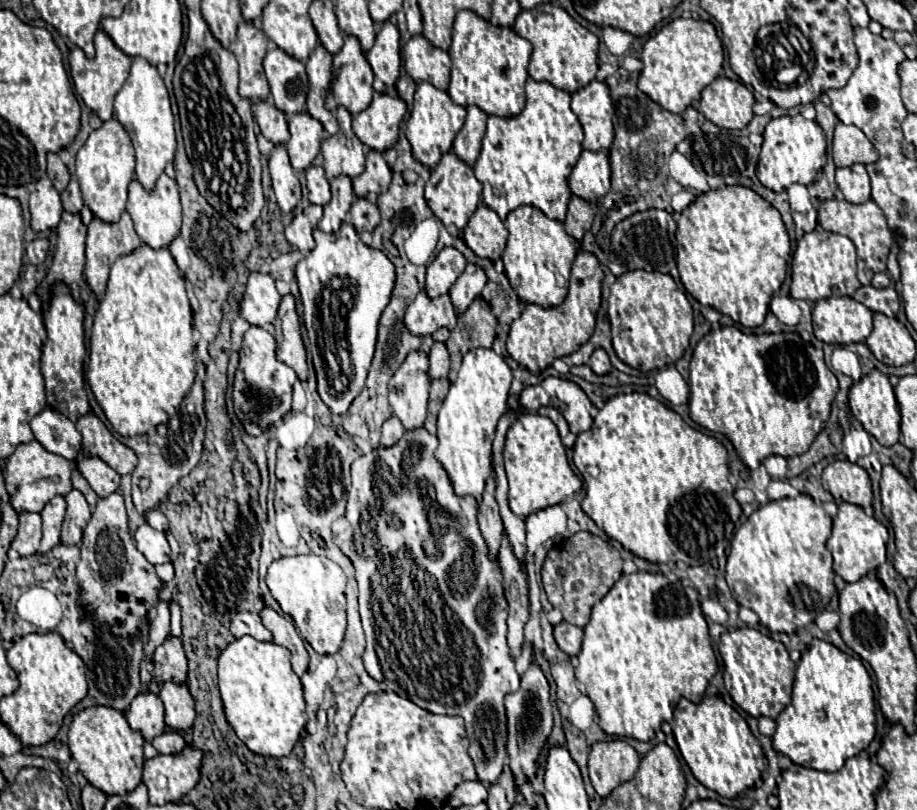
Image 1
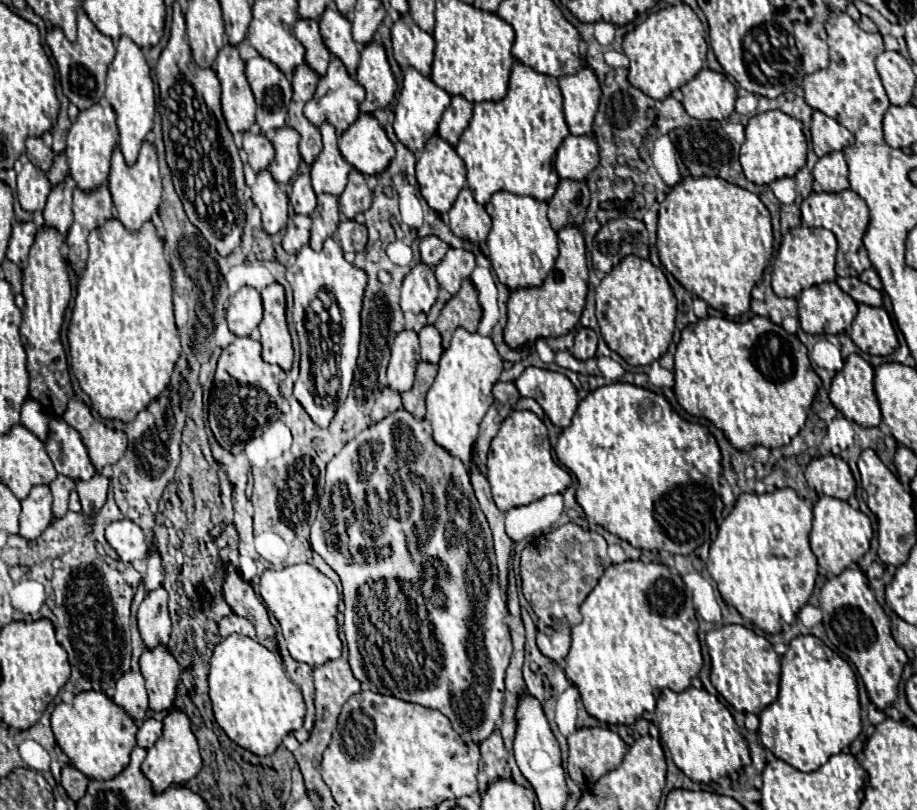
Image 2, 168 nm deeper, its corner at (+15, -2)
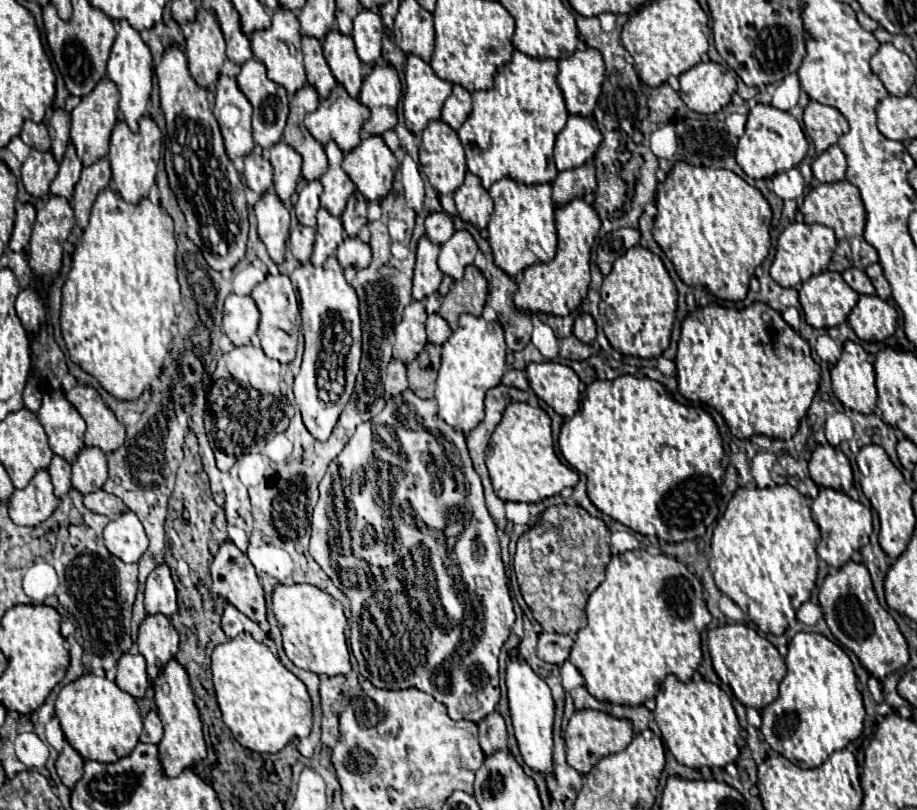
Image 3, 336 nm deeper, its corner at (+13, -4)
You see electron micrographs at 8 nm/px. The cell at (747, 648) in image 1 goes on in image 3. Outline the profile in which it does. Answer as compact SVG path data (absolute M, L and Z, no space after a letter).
M726 624L708 632L708 650L712 666L720 680L728 684L733 695L744 704L762 710L778 696L778 684L786 676L786 664L780 652L754 628L746 624Z

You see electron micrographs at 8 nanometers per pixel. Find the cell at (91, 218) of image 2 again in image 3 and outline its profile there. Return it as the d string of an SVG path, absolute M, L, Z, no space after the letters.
M106 158L96 160L94 164L82 168L80 180L74 188L74 214L80 228L88 224L94 198L100 190L104 190L110 184L110 178L112 174L110 174L110 164Z

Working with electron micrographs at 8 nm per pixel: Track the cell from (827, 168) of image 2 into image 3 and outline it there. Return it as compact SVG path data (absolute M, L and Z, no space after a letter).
M838 144L830 146L812 164L812 172L820 182L838 182L846 176L846 156Z

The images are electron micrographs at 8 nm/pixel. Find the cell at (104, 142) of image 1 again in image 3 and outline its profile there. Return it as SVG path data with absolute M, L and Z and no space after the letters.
M104 76L94 86L94 92L90 92L90 96L82 96L82 102L72 110L70 134L72 134L74 146L78 150L78 158L82 160L82 164L88 166L108 154L108 142L110 142L110 134L116 120L118 120L118 88L116 84L110 84L110 80L106 80Z

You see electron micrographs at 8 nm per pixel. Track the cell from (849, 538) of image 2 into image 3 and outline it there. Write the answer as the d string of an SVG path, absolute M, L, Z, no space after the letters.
M820 488L818 496L812 502L812 518L820 526L821 540L816 551L819 558L826 560L830 566L840 568L852 556L852 552L860 550L868 544L868 536L872 534L872 514L866 506L852 500L844 492L832 488Z

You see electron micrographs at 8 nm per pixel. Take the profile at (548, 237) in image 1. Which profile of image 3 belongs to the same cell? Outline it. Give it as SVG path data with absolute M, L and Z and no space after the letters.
M502 178L490 186L494 212L488 222L488 242L494 252L494 262L506 274L518 276L526 266L536 262L550 262L556 254L556 226L554 202L550 184L518 184L516 180Z

